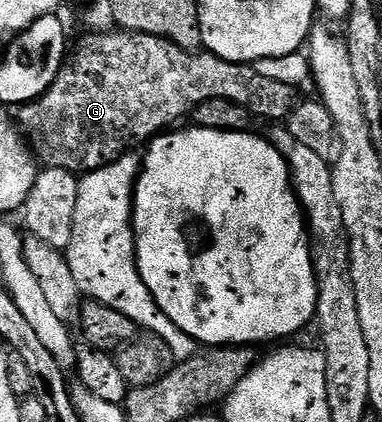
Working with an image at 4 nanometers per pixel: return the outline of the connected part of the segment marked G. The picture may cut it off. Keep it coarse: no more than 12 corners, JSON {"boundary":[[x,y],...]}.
{"boundary":[[149,33],[88,34],[18,127],[83,174],[202,102],[284,122],[291,84]]}

